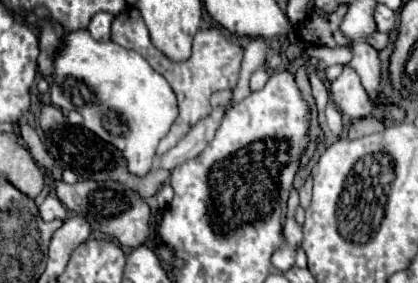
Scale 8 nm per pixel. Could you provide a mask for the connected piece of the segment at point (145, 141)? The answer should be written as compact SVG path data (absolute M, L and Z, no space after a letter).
M88 29L70 31L56 49L50 95L52 103L66 111L74 109L72 91L66 85L72 77L82 81L94 93L94 101L90 103L92 115L84 115L84 127L120 149L128 161L130 173L140 177L146 175L152 169L160 139L170 131L178 115L176 95L168 81L136 51L124 49L112 41L96 41Z

